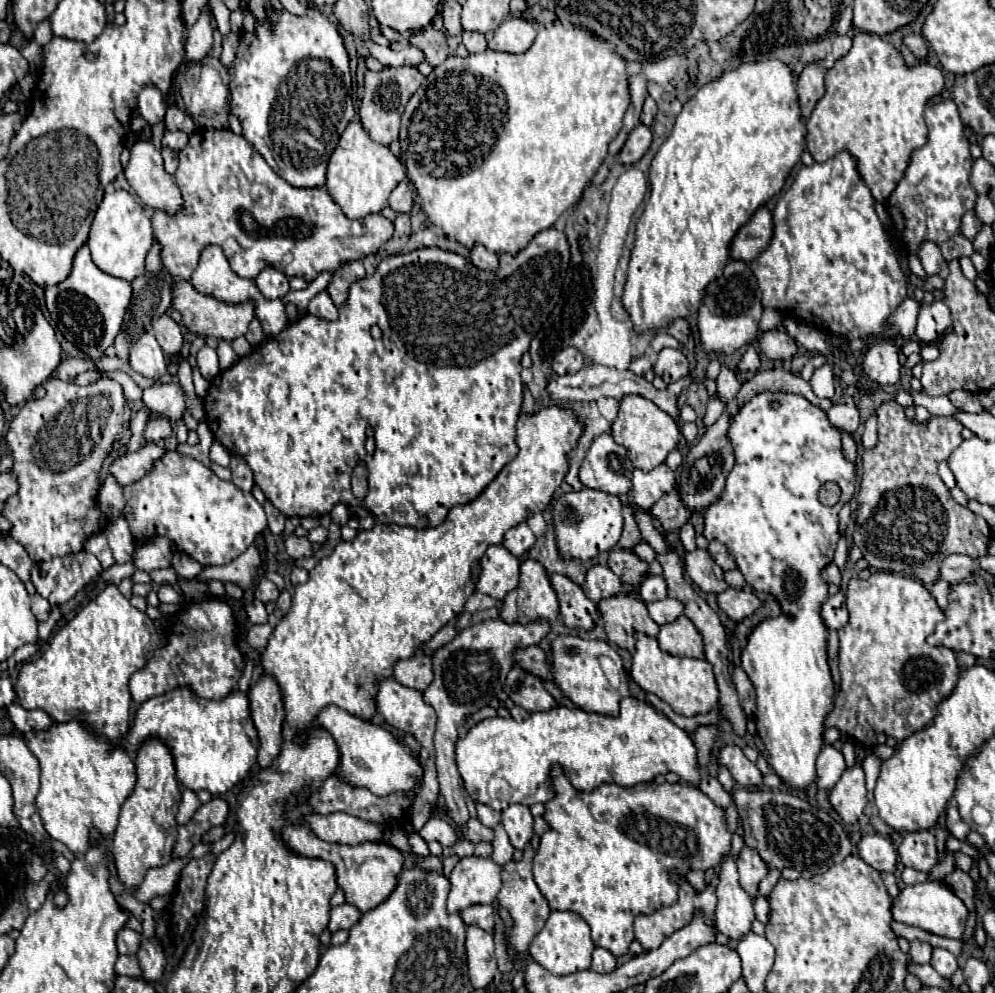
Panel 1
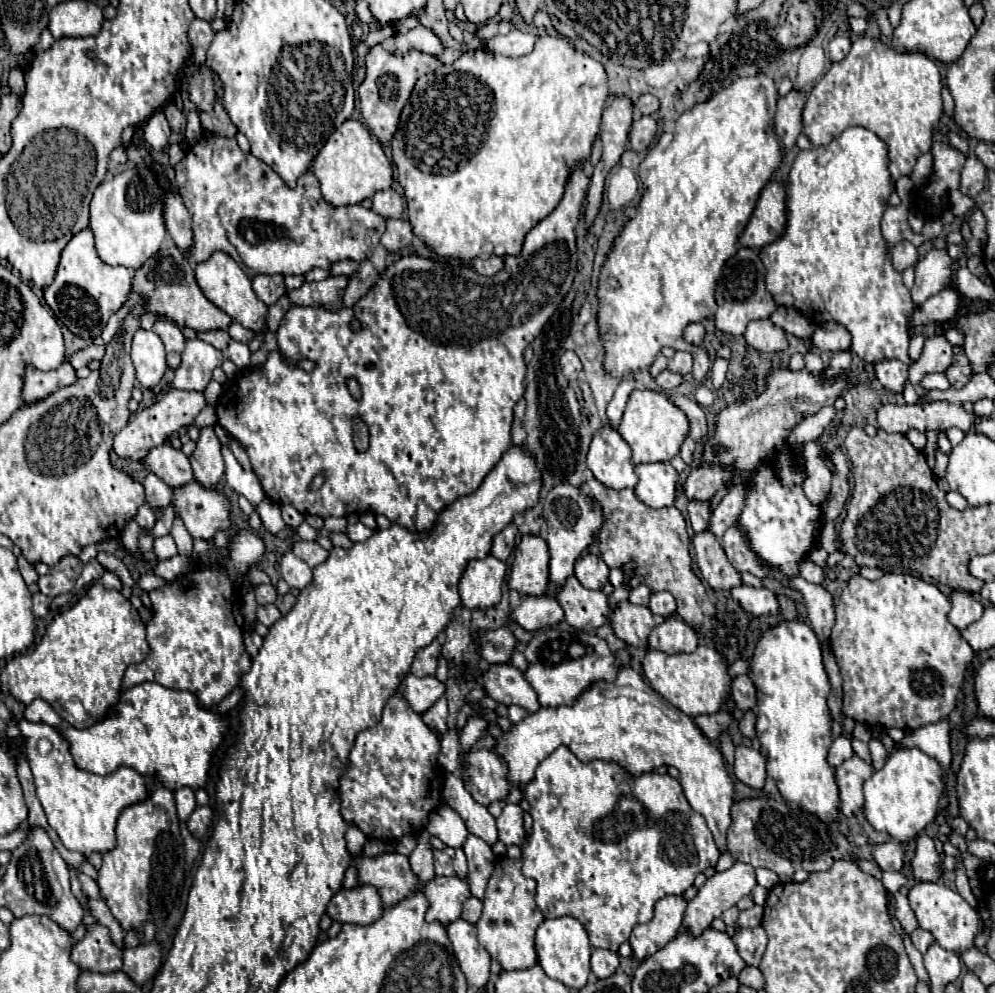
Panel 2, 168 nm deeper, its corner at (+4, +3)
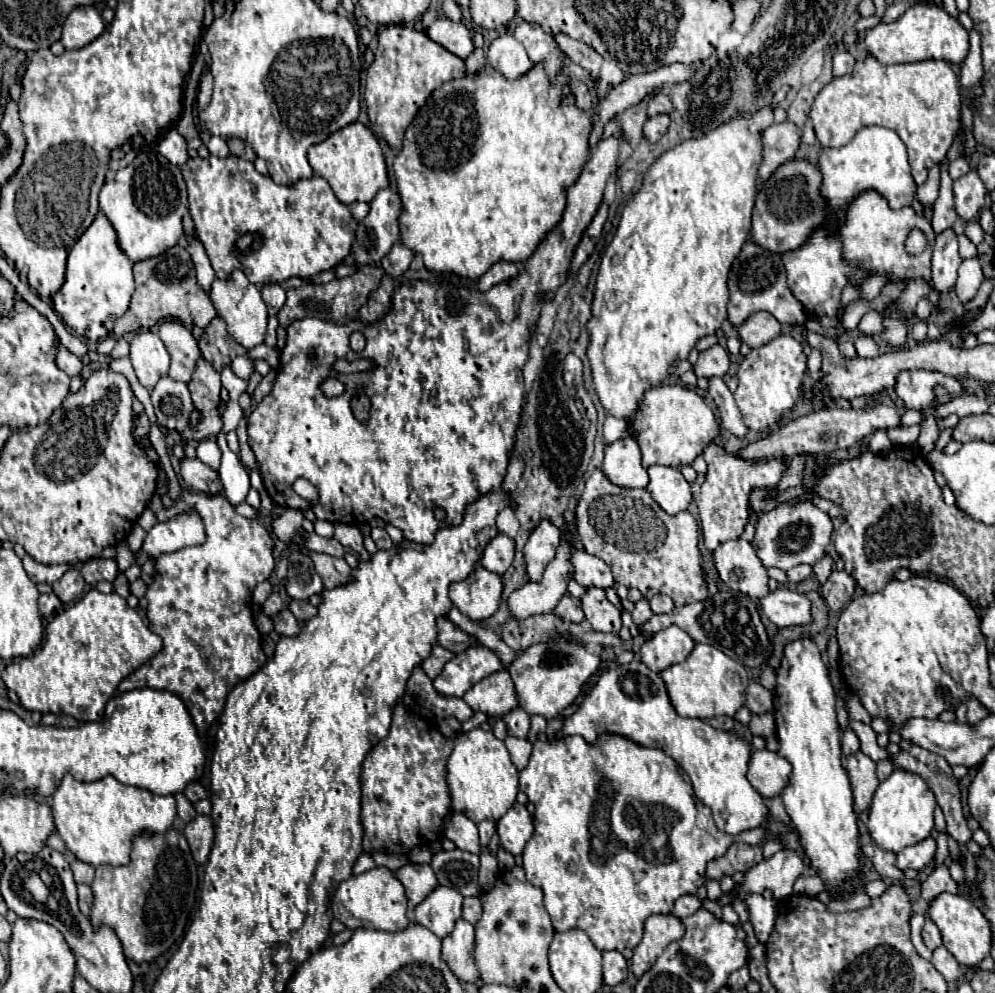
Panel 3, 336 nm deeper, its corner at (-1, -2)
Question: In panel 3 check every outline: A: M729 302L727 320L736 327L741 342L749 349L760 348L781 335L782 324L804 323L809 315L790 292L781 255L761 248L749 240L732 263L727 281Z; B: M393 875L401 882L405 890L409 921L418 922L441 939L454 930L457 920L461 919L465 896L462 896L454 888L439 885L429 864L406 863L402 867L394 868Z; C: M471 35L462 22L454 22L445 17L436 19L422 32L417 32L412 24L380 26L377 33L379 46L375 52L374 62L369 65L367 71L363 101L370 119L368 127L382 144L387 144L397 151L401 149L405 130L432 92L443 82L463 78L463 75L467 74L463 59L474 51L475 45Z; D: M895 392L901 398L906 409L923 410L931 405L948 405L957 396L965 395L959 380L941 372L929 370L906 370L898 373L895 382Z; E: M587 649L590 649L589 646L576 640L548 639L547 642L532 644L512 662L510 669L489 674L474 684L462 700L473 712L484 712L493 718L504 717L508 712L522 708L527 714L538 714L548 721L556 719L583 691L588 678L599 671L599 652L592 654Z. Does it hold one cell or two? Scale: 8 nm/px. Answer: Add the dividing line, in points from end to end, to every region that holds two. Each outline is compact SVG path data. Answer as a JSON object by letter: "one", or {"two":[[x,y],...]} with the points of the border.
{"A":{"two":[[780,324],[768,312],[761,310],[750,315],[736,327]]},"B":{"two":[[439,885],[413,910],[413,920]]},"C":{"two":[[425,31],[433,41],[463,58]]},"D":{"two":[[955,396],[946,387],[938,384],[933,389],[937,404]]},"E":{"two":[[508,669],[507,672],[515,688],[519,707]]}}

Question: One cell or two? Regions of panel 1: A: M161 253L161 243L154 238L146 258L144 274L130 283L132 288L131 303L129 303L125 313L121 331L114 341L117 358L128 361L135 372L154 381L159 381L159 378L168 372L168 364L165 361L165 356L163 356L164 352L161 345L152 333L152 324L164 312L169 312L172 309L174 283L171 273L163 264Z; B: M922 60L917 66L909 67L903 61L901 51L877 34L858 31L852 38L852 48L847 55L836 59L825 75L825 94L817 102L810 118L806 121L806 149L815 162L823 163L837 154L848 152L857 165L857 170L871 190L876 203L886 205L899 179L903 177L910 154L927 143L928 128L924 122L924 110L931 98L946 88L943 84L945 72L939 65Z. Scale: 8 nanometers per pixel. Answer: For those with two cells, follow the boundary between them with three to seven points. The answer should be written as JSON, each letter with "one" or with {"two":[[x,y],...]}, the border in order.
{"A":{"two":[[151,331],[145,331],[129,347],[128,360]]},"B":"one"}

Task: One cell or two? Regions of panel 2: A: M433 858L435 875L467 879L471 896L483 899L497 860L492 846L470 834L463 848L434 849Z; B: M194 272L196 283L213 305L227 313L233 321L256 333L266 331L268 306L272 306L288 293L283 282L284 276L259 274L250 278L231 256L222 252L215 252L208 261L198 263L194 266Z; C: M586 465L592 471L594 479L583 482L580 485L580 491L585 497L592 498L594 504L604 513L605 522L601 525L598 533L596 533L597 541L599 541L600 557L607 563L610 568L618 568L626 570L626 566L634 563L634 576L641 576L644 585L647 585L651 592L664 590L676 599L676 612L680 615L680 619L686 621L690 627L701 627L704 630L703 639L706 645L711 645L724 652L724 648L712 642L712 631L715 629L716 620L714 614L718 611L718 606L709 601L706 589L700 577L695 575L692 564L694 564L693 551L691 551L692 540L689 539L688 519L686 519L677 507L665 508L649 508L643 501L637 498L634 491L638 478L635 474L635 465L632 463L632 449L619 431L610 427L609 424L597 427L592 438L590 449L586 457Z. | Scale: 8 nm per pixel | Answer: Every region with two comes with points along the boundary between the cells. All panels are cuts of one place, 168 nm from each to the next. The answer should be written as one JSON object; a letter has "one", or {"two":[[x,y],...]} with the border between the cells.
{"A":{"two":[[463,848],[462,851],[467,862],[466,878]]},"B":{"two":[[252,278],[252,291],[267,306]]},"C":{"two":[[594,479],[596,478],[602,484],[611,488],[633,488]]}}

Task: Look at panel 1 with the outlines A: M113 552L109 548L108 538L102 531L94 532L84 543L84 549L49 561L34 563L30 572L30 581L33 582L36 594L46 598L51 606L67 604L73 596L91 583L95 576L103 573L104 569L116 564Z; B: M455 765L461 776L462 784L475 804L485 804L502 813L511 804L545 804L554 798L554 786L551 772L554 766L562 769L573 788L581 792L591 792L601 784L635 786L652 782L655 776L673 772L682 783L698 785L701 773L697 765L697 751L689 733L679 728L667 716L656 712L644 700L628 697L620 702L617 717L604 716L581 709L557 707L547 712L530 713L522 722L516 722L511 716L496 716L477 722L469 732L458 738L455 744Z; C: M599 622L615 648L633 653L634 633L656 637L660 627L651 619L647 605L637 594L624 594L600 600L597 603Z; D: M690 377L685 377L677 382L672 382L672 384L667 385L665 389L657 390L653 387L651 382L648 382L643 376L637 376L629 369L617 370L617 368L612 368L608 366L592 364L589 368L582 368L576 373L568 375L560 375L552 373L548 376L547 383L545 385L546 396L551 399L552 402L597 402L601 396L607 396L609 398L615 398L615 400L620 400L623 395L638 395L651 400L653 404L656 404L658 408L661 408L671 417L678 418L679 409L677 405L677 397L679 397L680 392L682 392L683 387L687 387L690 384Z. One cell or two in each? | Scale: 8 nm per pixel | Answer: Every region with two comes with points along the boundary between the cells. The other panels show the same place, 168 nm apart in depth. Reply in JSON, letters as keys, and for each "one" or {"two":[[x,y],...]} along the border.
{"A":{"two":[[83,549],[90,551],[104,568]]},"B":"one","C":"one","D":"one"}

